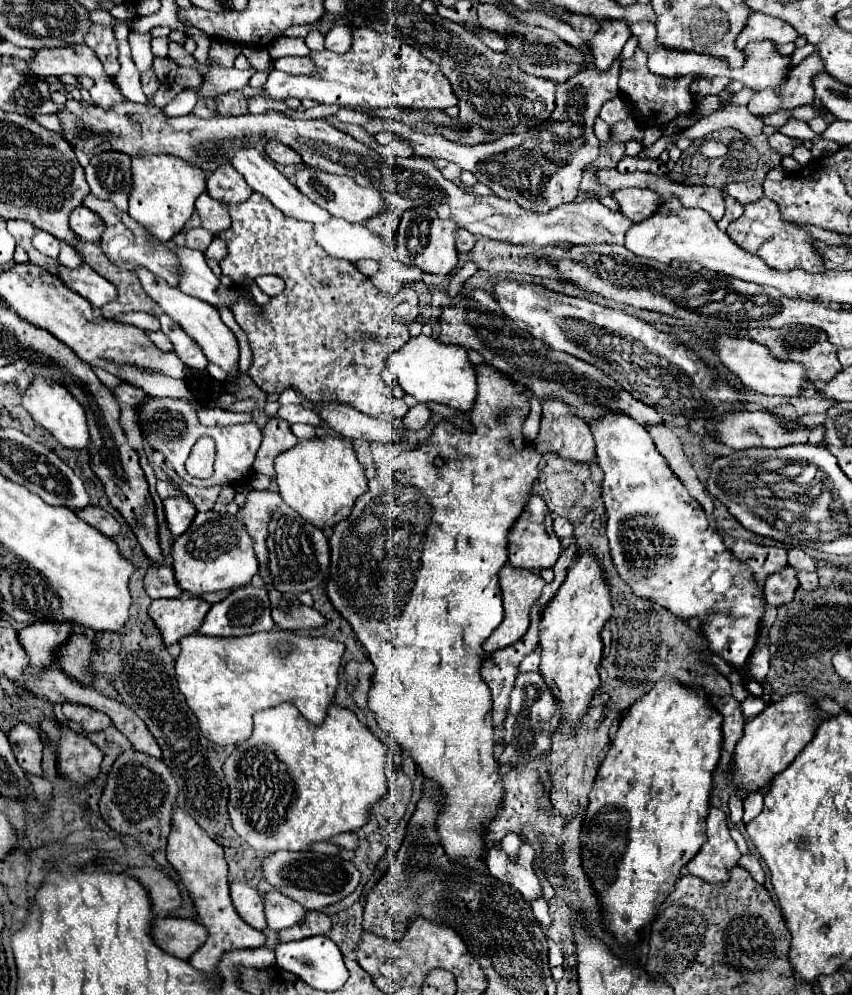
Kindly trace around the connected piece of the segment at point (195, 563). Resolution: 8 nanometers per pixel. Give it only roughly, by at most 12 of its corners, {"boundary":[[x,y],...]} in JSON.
{"boundary":[[198,513],[174,541],[190,595],[242,587],[254,541],[230,513]]}

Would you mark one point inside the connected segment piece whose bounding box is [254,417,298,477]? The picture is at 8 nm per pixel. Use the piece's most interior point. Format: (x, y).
(277, 436)

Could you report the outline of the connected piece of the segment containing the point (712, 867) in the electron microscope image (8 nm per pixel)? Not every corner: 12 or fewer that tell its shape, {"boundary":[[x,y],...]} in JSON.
{"boundary":[[710,807],[708,841],[686,869],[708,883],[722,883],[740,851],[728,817]]}

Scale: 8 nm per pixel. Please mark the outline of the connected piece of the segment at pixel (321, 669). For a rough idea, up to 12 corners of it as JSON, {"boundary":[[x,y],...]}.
{"boundary":[[194,633],[178,687],[204,737],[246,741],[284,701],[322,725],[344,645]]}

